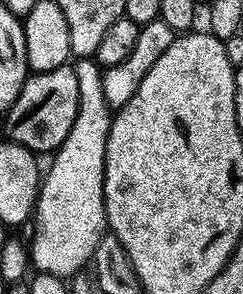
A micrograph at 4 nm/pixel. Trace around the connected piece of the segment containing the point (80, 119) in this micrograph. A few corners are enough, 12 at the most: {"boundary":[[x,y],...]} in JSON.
{"boundary":[[99,65],[74,67],[78,114],[43,173],[35,271],[87,265],[105,236],[114,124]]}

